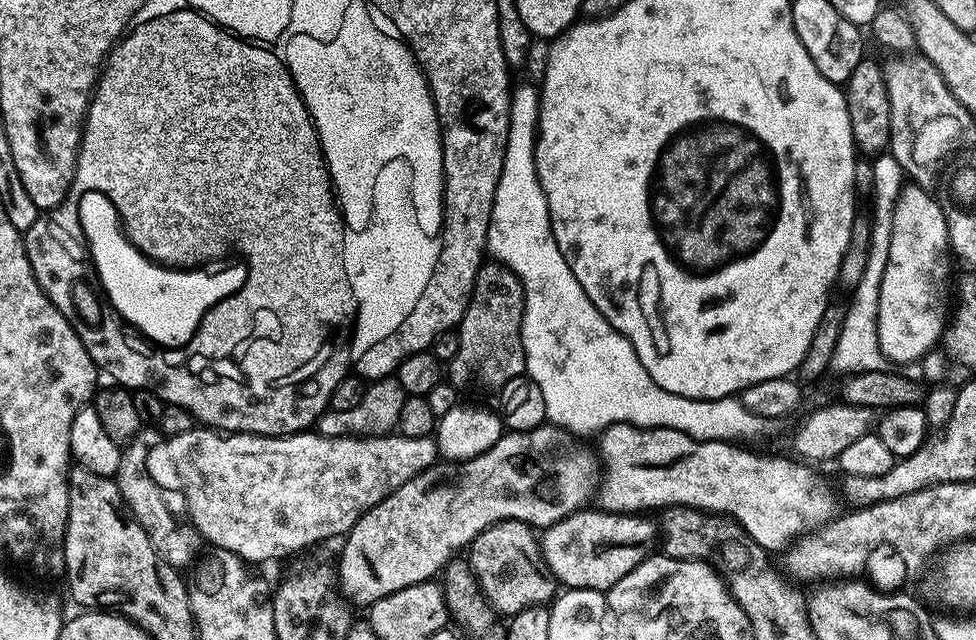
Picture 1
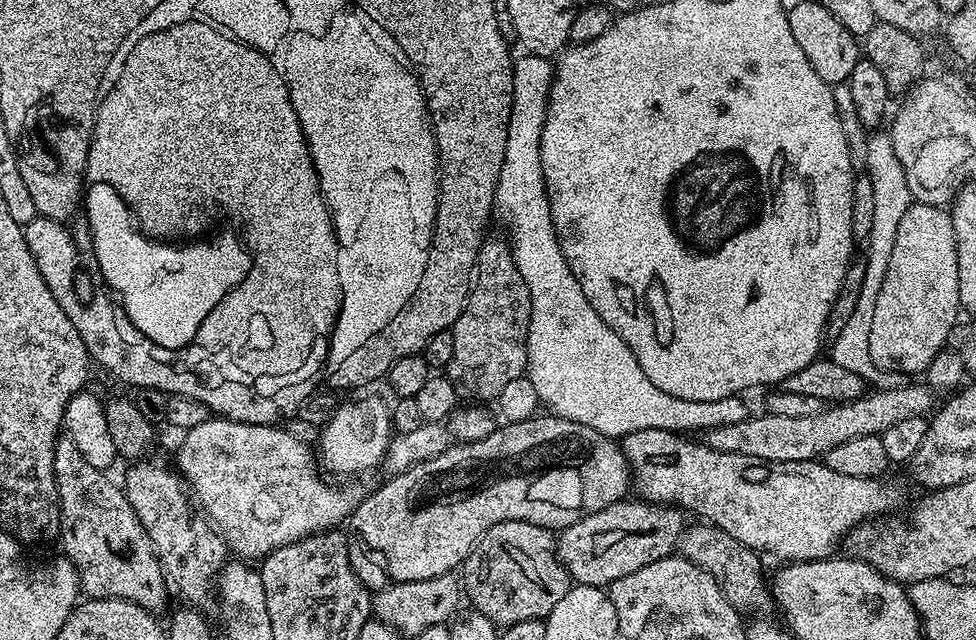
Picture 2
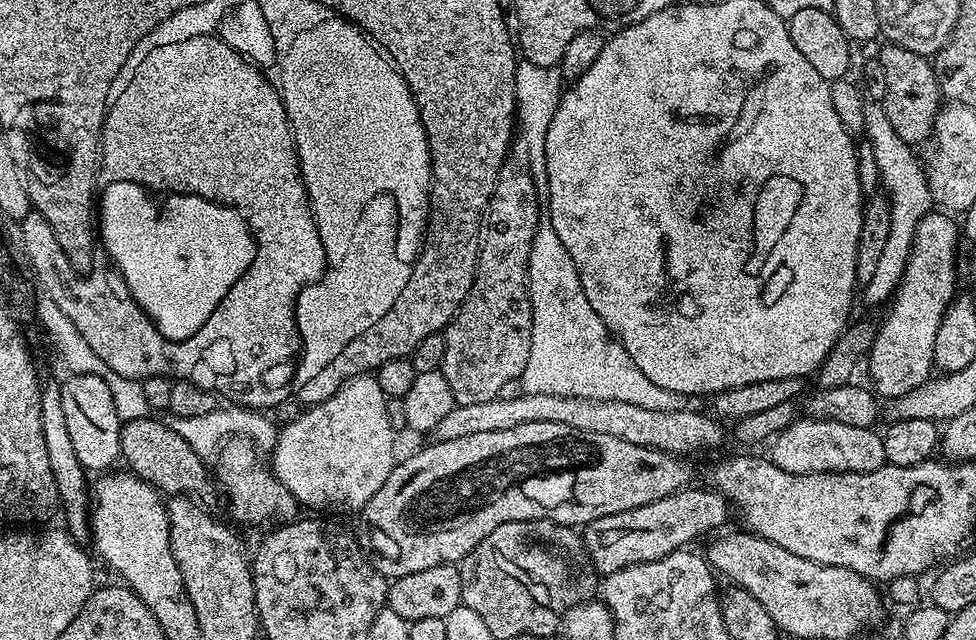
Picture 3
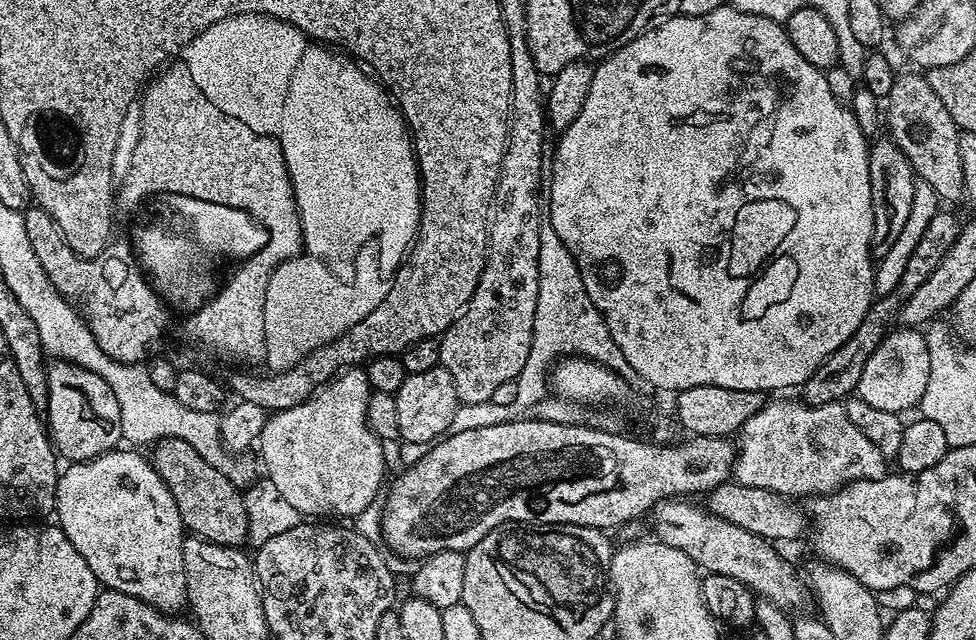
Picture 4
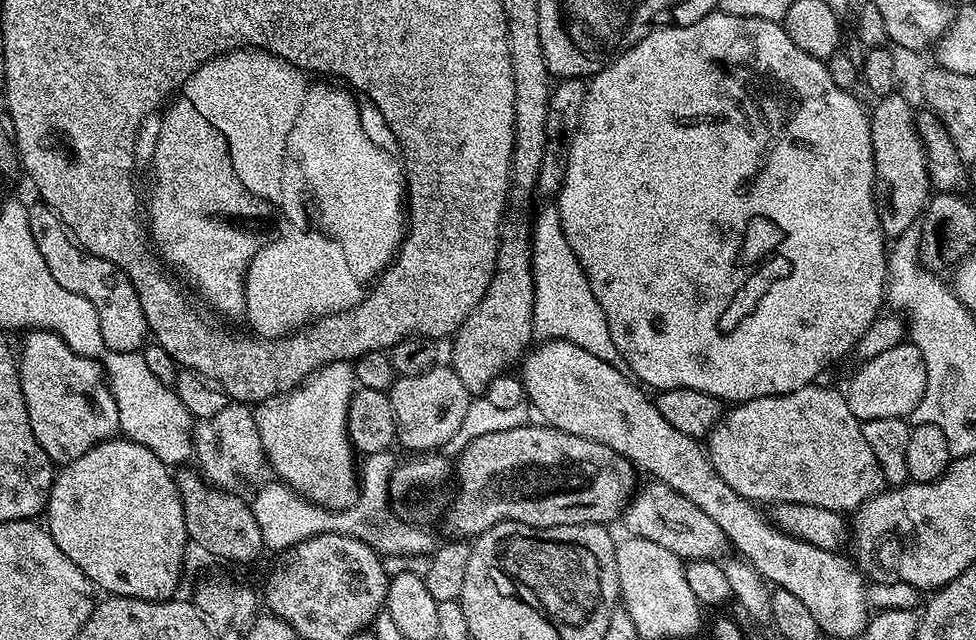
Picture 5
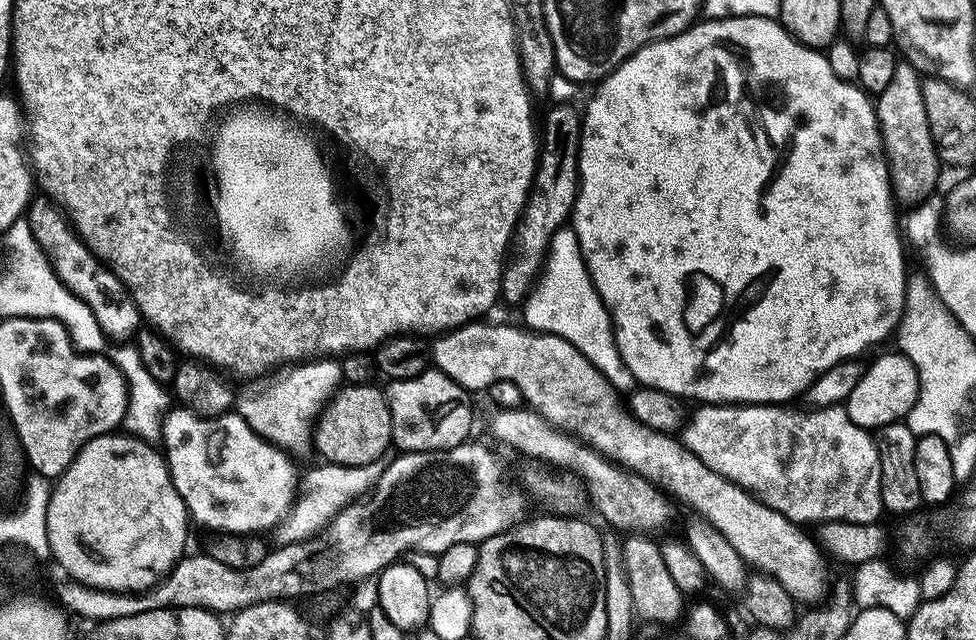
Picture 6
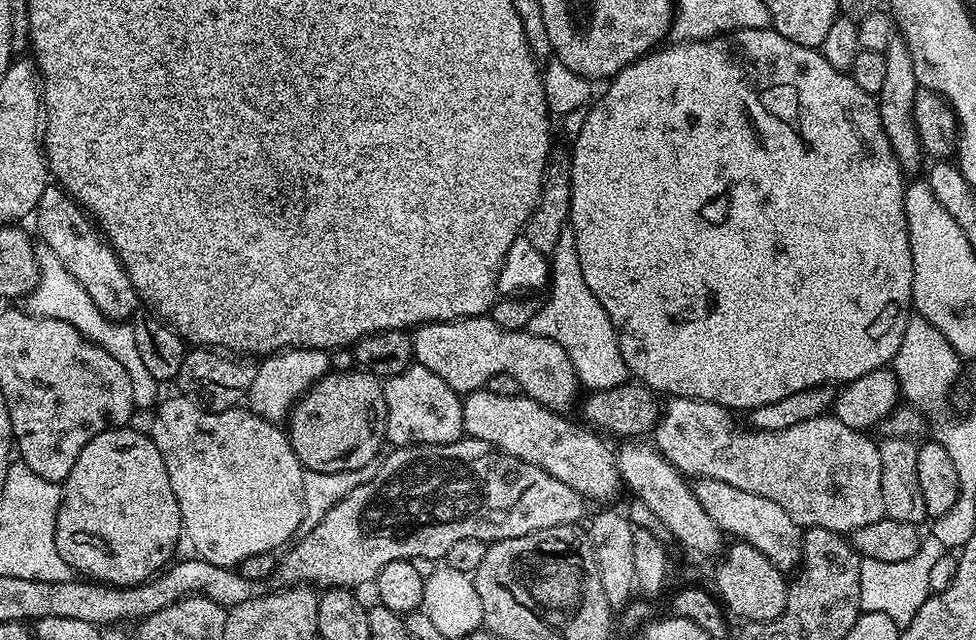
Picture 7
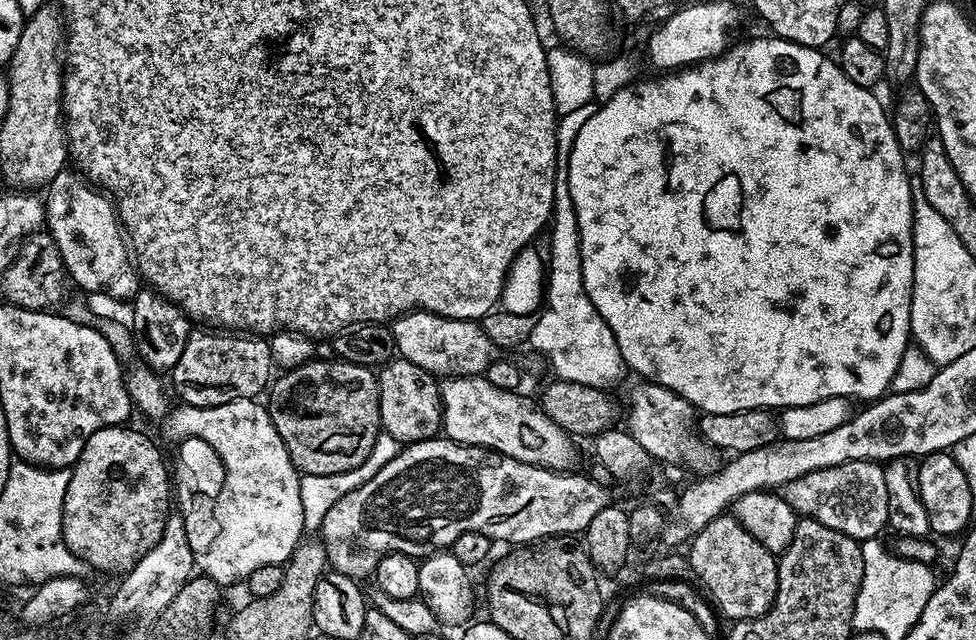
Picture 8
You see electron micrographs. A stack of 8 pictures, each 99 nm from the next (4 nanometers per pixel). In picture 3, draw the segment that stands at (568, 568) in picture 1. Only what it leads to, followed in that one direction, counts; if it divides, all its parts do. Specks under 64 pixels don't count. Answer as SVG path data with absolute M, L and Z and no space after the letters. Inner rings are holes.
M691 488L658 502L634 510L622 510L622 514L610 514L588 523L582 532L582 543L591 567L596 567L601 577L609 576L626 566L666 558L670 553L691 545L688 544L691 540L706 535L711 528L722 527L728 520L729 501L715 490L707 492L704 488Z

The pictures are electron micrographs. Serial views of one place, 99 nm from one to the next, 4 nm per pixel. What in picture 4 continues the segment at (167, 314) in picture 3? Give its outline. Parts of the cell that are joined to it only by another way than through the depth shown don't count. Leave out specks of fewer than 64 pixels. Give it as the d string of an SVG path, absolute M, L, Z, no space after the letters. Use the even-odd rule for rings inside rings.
M179 194L173 195L168 202L168 226L172 230L162 226L139 227L134 251L144 256L144 264L152 268L152 275L158 282L156 292L169 305L172 303L185 310L200 302L208 292L208 256L212 256L214 262L219 255L248 255L248 252L259 255L264 248L265 232L240 211L219 208L203 197Z

